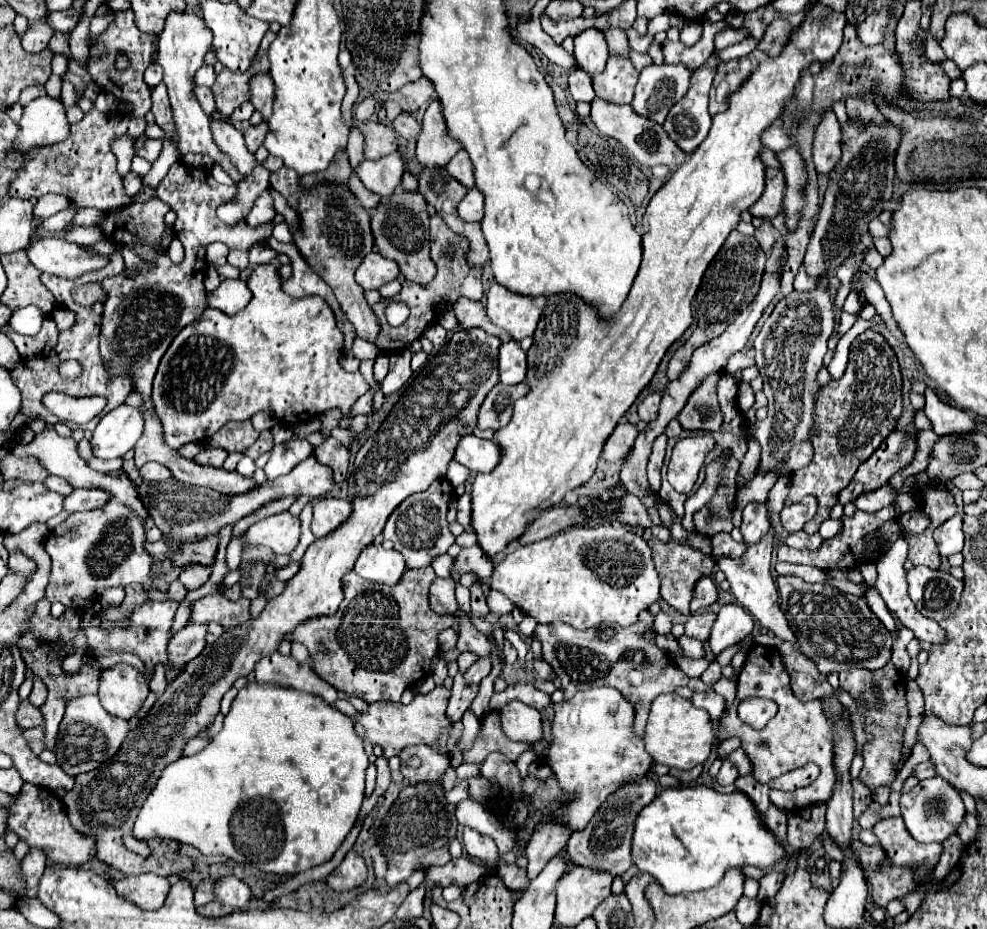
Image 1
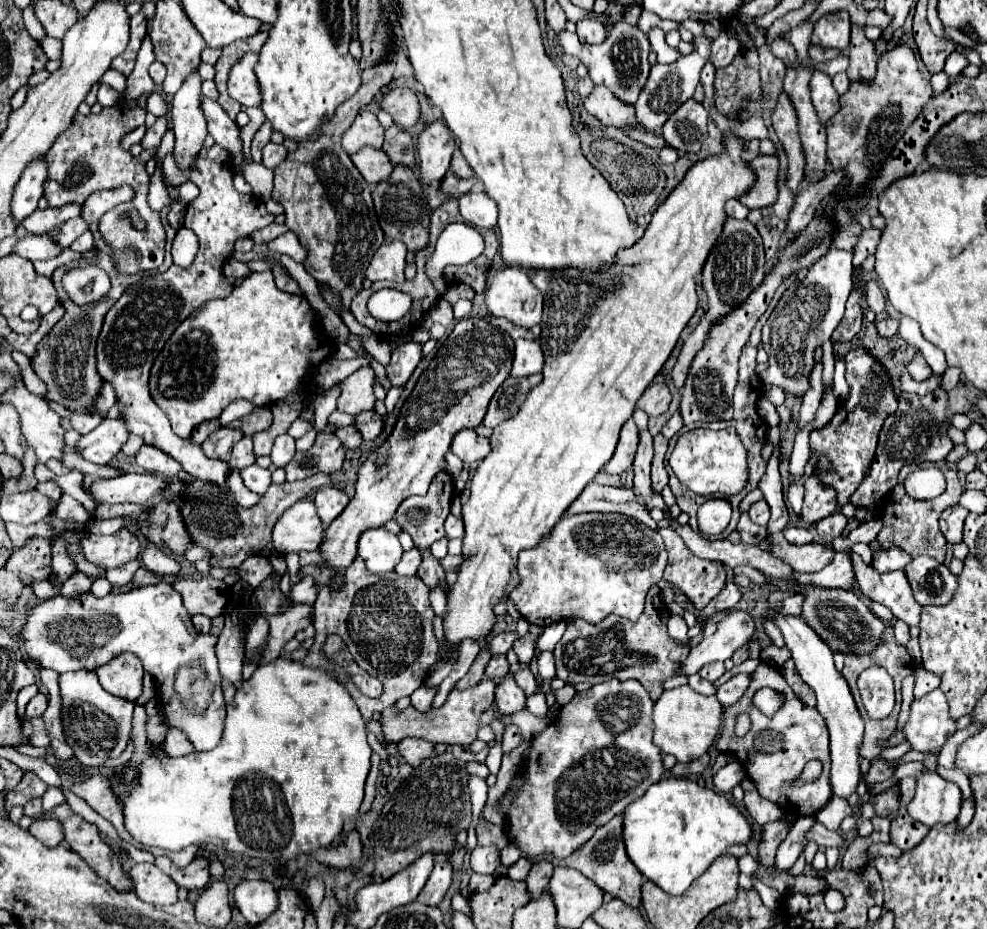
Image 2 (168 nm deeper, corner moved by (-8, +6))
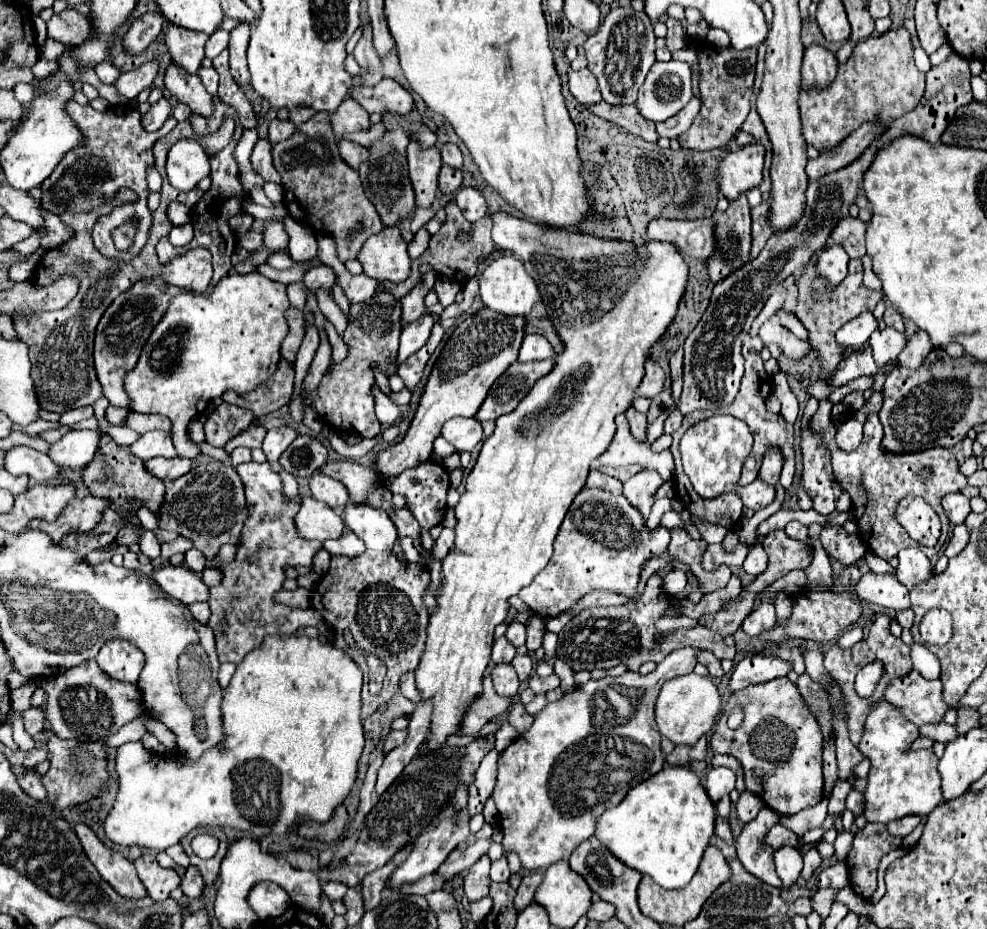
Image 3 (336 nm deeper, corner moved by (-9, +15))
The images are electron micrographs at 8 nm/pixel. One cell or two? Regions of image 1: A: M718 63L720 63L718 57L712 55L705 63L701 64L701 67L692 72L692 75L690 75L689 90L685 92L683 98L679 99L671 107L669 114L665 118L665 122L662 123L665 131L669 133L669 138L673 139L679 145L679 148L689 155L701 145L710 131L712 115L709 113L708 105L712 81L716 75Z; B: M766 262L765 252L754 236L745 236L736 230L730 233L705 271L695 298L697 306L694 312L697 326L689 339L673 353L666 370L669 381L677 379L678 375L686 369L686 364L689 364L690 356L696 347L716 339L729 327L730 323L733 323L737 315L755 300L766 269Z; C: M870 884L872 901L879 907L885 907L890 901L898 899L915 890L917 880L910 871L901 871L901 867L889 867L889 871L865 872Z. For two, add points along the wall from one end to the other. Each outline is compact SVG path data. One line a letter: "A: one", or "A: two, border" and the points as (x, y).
A: one
B: one
C: one

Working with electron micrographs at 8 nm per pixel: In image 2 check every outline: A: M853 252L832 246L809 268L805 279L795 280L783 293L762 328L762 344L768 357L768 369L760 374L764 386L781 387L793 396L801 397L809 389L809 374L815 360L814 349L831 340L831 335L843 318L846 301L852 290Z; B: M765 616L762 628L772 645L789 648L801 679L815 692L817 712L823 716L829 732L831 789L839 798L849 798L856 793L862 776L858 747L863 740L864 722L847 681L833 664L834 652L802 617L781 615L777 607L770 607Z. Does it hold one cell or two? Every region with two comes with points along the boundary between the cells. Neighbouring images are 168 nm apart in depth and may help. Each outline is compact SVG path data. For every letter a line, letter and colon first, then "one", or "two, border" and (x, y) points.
A: one
B: two, border (766, 618), (770, 619), (777, 626), (786, 645)

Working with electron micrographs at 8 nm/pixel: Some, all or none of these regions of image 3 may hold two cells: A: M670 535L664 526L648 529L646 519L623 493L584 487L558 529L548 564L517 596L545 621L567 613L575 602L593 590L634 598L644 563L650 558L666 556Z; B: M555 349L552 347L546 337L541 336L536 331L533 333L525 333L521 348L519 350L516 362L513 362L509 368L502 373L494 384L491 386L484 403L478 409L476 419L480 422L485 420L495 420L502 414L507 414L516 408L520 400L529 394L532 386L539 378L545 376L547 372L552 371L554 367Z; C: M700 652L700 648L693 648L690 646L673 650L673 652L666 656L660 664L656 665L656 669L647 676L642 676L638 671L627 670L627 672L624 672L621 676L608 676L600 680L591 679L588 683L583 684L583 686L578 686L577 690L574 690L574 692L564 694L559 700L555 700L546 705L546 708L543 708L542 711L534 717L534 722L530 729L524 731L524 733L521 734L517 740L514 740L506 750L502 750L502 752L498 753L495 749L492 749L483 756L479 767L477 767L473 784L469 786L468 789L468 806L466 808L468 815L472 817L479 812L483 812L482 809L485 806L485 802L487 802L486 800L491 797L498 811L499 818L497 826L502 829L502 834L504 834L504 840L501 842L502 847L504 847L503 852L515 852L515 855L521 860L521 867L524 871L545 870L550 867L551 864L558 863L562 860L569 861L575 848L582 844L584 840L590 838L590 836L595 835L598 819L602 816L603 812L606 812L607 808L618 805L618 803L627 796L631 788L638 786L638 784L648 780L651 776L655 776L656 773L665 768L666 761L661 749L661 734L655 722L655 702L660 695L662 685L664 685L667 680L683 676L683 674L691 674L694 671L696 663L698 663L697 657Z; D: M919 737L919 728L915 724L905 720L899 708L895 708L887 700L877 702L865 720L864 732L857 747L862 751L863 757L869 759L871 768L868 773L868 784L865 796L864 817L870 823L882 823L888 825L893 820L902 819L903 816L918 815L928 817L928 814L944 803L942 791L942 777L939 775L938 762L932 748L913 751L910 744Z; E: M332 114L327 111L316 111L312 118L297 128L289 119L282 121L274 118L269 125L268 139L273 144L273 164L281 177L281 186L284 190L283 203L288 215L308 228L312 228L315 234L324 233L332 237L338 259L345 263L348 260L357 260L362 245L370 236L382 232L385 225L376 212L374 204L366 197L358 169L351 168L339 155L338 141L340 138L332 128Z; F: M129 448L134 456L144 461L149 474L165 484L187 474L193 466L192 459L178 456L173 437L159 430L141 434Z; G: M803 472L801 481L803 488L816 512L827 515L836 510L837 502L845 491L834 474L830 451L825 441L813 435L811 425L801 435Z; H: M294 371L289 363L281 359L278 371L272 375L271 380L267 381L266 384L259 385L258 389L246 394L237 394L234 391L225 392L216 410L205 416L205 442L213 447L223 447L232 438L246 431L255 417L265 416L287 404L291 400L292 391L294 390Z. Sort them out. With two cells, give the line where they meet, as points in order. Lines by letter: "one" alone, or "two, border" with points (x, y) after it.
A: one
B: two, border (553, 357), (524, 362), (516, 361)
C: two, border (499, 753), (496, 757), (496, 781), (491, 796)
D: one
E: two, border (296, 128), (286, 139), (277, 141), (273, 145)
F: two, border (177, 456), (156, 456), (144, 461)
G: one
H: two, border (221, 401), (245, 407), (254, 417)

